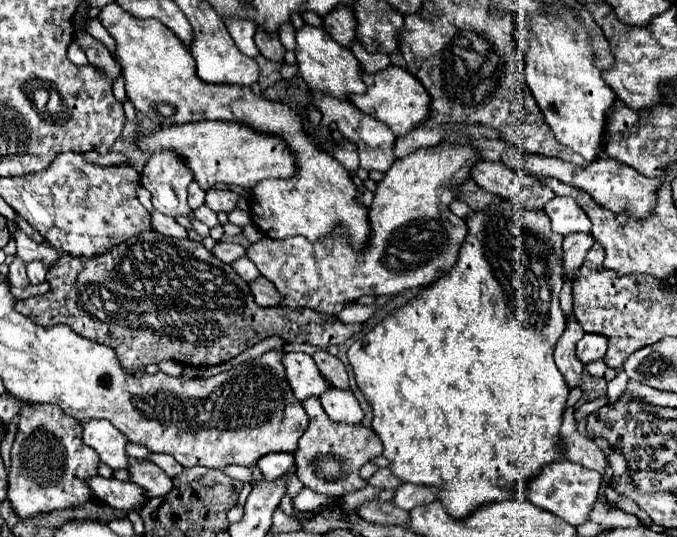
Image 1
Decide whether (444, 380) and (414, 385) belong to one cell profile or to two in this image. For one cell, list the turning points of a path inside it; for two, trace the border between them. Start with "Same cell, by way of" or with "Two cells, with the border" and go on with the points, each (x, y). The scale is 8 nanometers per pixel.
Same cell, by way of (429, 385)

